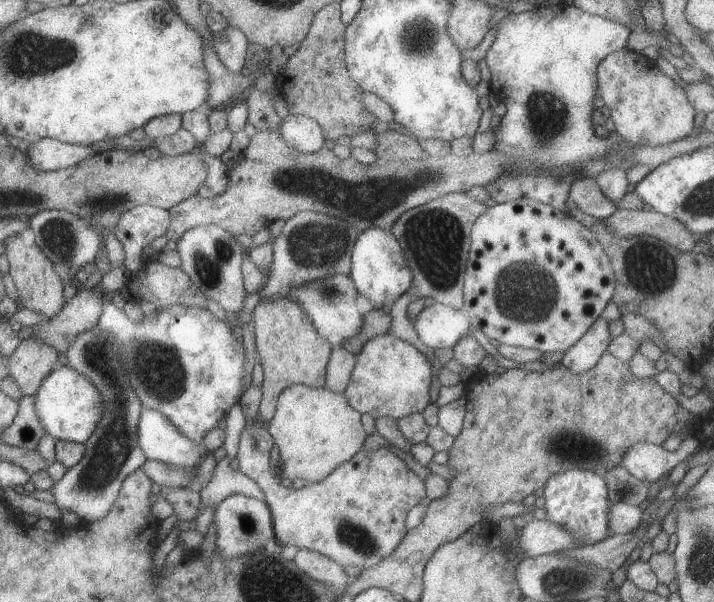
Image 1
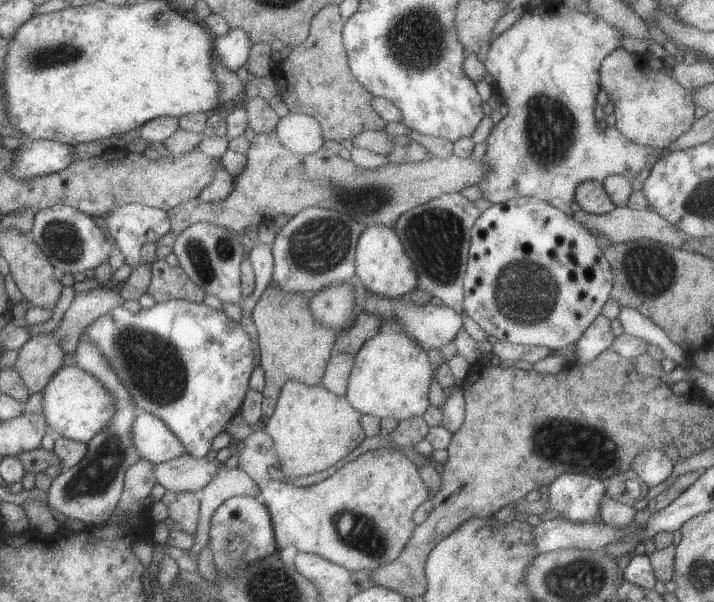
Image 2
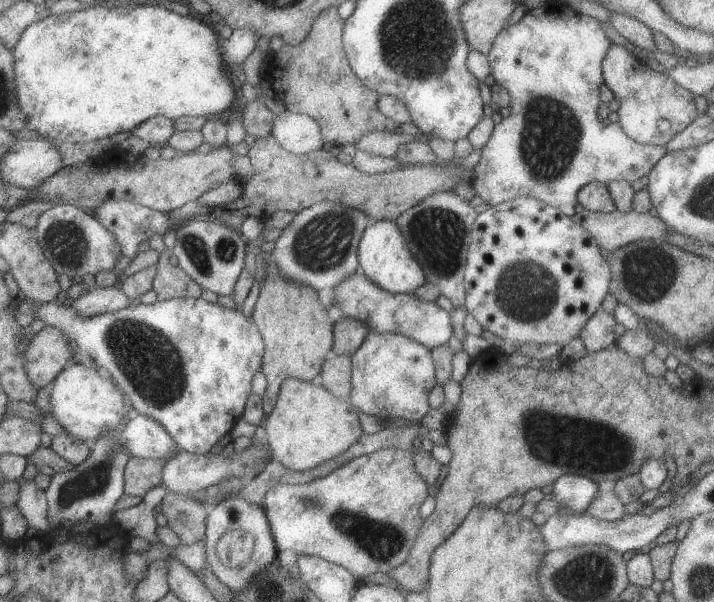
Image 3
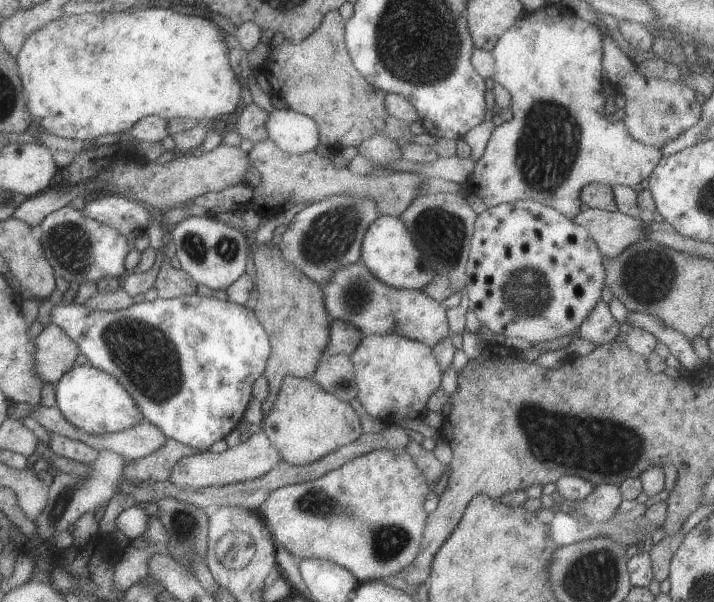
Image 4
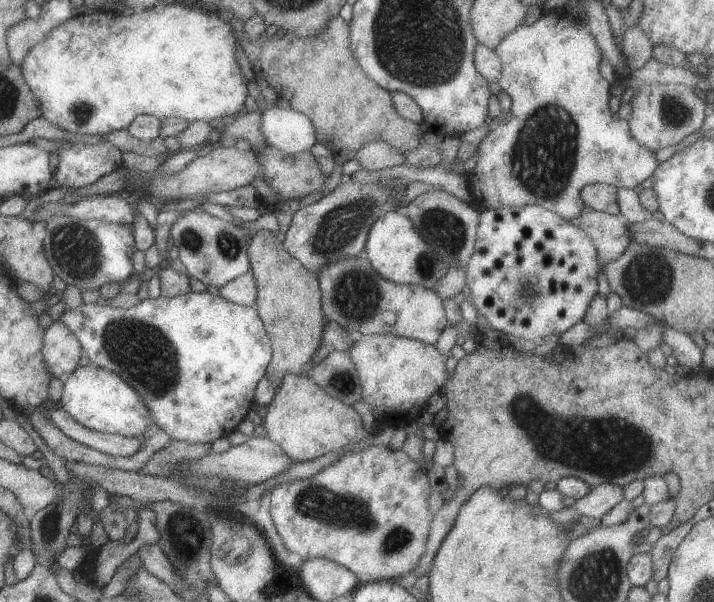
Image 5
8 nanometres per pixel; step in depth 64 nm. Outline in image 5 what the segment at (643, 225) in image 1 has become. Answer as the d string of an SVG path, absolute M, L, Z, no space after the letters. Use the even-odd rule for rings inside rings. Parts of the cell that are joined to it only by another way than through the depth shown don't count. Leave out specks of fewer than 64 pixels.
M587 212L571 220L573 226L581 228L597 248L599 264L617 260L629 246L629 222L617 214L609 216L603 212Z

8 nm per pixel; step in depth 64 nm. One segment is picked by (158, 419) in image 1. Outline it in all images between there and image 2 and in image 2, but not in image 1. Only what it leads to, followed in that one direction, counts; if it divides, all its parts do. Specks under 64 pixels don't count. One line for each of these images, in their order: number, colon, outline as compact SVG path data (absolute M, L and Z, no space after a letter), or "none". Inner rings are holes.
2: M137 412L131 424L131 442L137 454L153 464L177 460L187 454L179 438L153 414Z

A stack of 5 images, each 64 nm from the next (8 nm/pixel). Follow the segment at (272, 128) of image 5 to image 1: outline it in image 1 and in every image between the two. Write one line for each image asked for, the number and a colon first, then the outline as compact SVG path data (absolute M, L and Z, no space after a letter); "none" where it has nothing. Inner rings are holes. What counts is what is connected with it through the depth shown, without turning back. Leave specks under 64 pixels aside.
1: M289 114L281 122L279 134L287 146L291 146L293 150L299 150L301 154L313 154L325 146L323 128L317 124L317 120L313 120L309 116L299 116L299 114L291 116Z
2: M287 114L279 118L275 130L279 142L299 156L313 154L323 146L323 132L319 122L307 114Z
3: M289 110L273 118L271 136L279 142L281 148L303 156L323 148L319 124L305 114L293 114Z
4: M285 106L273 108L267 114L265 128L269 140L273 140L275 146L287 154L299 156L315 150L319 144L319 128L315 120Z

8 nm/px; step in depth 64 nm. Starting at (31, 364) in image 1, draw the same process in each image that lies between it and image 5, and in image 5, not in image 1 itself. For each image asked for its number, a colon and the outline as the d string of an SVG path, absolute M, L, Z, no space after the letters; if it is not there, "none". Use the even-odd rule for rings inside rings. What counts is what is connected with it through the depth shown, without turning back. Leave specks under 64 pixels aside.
2: M37 334L37 336L29 338L19 348L19 356L15 360L15 368L17 368L23 384L31 390L31 394L37 394L49 384L49 380L57 374L57 370L63 368L63 360L65 360L65 350L59 346L59 340L53 334Z
3: M45 326L37 336L29 338L27 344L25 372L39 390L51 386L75 354L67 336L55 326Z
4: M47 324L47 328L35 338L35 372L45 384L57 384L65 372L75 368L75 358L81 354L79 346L65 334L57 324Z
5: M55 320L43 336L43 360L51 372L51 378L61 378L65 382L67 376L79 368L79 356L79 340L61 320Z

